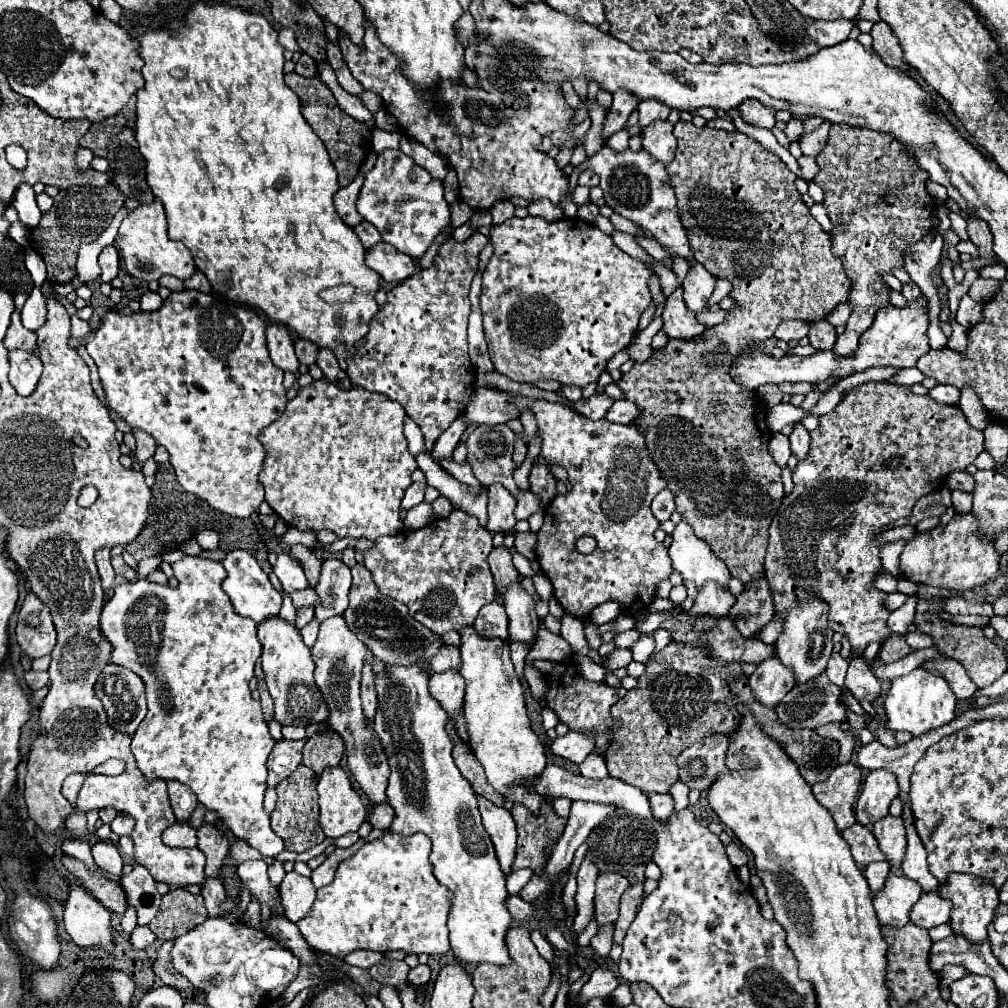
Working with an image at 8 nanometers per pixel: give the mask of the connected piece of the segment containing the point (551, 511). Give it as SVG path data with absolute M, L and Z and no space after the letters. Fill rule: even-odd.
M504 393L504 395L508 395L508 399L516 405L518 411L520 411L520 409L532 409L532 411L534 411L534 417L536 417L536 421L538 421L538 435L540 435L540 441L542 441L542 453L540 453L540 455L542 455L546 461L550 461L550 463L558 463L558 465L566 467L568 477L570 477L572 489L570 489L566 495L556 495L554 501L546 507L546 511L544 511L544 523L540 531L538 531L538 543L536 543L536 555L538 555L536 559L538 559L544 575L552 581L552 585L554 585L554 597L556 597L558 603L562 605L564 613L568 613L568 615L572 615L572 617L578 617L578 619L586 625L592 609L596 609L598 605L608 603L608 601L614 601L614 603L622 605L622 611L628 613L628 615L636 615L636 613L646 611L648 605L652 603L654 595L656 595L658 583L660 583L662 579L668 579L668 577L672 575L672 565L670 565L670 557L668 557L668 547L666 547L662 541L656 541L656 537L654 537L654 531L658 529L660 523L658 523L658 519L656 519L656 517L652 515L652 511L650 511L652 499L654 499L662 489L666 489L666 481L660 479L656 465L652 463L652 459L646 457L646 447L644 447L644 437L642 437L642 433L636 429L636 425L616 425L616 423L608 423L606 419L592 421L592 419L588 419L588 417L584 417L584 415L574 413L572 409L566 409L566 407L558 405L558 403L550 403L550 401L546 401L546 399L532 399L532 397L510 395L510 393ZM582 535L590 535L590 537L594 537L594 539L598 541L598 547L596 547L594 553L582 555L582 553L576 551L576 539L582 537Z

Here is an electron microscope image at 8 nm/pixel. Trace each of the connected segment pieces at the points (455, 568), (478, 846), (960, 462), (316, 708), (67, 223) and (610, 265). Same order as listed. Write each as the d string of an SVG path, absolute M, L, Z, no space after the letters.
M452 511L448 517L444 517L444 519L434 519L430 525L426 525L426 527L418 529L418 531L400 531L400 533L390 535L390 537L376 539L376 545L374 545L370 551L364 553L364 565L366 565L366 569L374 575L374 581L376 581L378 589L380 589L384 595L388 595L388 597L392 597L392 599L398 599L398 601L402 601L404 605L408 605L410 615L412 615L416 621L420 621L422 625L426 625L430 631L442 635L442 633L448 633L448 631L452 631L452 629L454 629L454 631L460 631L460 629L464 629L464 627L470 627L470 625L474 623L478 611L480 611L486 603L496 601L496 589L494 589L492 573L490 573L490 567L488 567L488 555L490 555L490 551L492 551L492 533L488 533L488 531L478 523L476 517L470 517L470 515L462 513L462 511Z
M370 659L370 663L376 673L376 689L378 689L378 711L374 715L374 731L384 745L392 769L386 795L396 817L390 829L404 835L420 831L426 837L430 837L432 841L430 861L434 865L434 875L444 887L448 887L454 893L452 911L448 917L448 929L456 961L470 969L480 963L508 967L508 963L512 963L512 957L508 955L506 935L514 925L514 919L506 907L510 897L506 889L506 875L498 865L490 835L482 827L476 805L476 793L472 791L470 783L464 779L464 775L460 773L460 769L452 759L452 741L446 733L448 715L440 707L440 703L430 697L428 675L420 667L386 667L376 659Z
M882 381L882 383L864 383L864 385L848 391L846 397L828 415L820 417L820 427L810 431L810 437L812 437L812 441L810 441L808 455L802 461L798 461L798 465L796 465L796 469L792 473L794 489L792 489L790 495L784 497L780 509L778 509L778 515L772 519L772 525L770 525L768 553L766 553L766 581L772 587L772 601L774 601L776 613L780 615L782 621L784 621L784 615L788 615L788 611L792 607L796 607L796 603L800 603L802 599L824 599L824 603L828 603L828 623L832 625L832 631L842 633L850 641L850 645L852 645L852 661L850 661L850 667L848 667L848 673L846 673L846 687L858 701L862 701L862 699L874 701L878 697L878 693L880 693L880 683L878 683L878 679L874 677L874 673L870 669L864 669L862 653L868 647L868 643L872 643L872 641L882 643L884 639L892 637L892 631L888 629L888 617L890 617L892 611L884 605L884 599L888 597L888 593L878 591L878 589L872 587L872 583L876 581L878 573L882 571L880 549L884 547L884 543L878 541L878 539L882 537L884 531L888 531L890 523L894 523L898 519L904 519L904 517L910 517L910 513L914 509L914 503L920 497L938 491L950 473L964 471L984 451L984 435L982 435L982 431L970 427L970 423L966 421L966 417L962 415L960 409L956 409L952 405L936 403L936 401L932 401L926 395L924 397L914 395L910 391L910 387L892 385L888 381Z
M276 615L276 619L264 619L264 623L258 625L258 641L262 643L262 669L266 675L266 685L274 699L274 719L282 725L310 725L326 721L328 709L320 689L314 683L314 661L300 631Z
M70 187L54 197L54 205L42 215L40 225L30 231L34 251L44 259L50 283L68 283L76 277L76 257L82 243L92 243L108 227L114 213L124 205L124 193L118 187Z
M512 217L502 225L492 225L490 231L490 241L492 241L492 257L488 261L488 267L482 275L482 293L480 293L480 307L482 307L482 315L484 315L484 333L486 333L486 341L488 341L488 351L490 351L490 359L494 363L494 369L500 375L506 375L512 381L518 383L536 383L536 381L544 381L544 379L554 379L560 381L564 385L576 385L576 387L586 387L588 383L598 381L600 373L606 369L606 363L622 349L626 349L626 345L630 343L636 327L638 327L638 319L640 315L648 309L648 305L652 303L650 297L650 289L648 289L648 279L652 277L652 269L640 261L630 257L628 253L624 253L622 249L618 249L612 241L610 235L602 233L598 227L594 227L592 223L586 223L580 217L564 217L560 221L544 221L540 217Z

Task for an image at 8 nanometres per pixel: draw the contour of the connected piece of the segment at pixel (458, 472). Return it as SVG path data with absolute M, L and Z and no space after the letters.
M442 461L442 467L444 467L444 471L448 471L452 477L456 477L460 483L466 483L472 493L478 493L478 491L480 491L482 485L480 485L480 483L476 481L476 477L472 475L472 469L470 469L468 463L458 465L456 461Z

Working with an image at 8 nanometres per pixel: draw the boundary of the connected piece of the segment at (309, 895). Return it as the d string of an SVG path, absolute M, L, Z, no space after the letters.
M290 871L280 883L280 897L282 897L284 915L292 923L296 923L310 913L310 907L316 899L316 887L308 877L302 877L296 871Z

